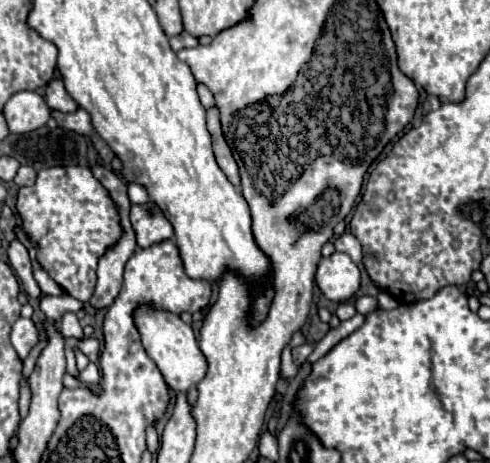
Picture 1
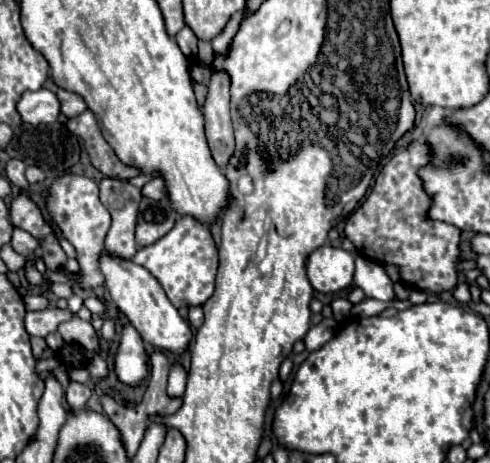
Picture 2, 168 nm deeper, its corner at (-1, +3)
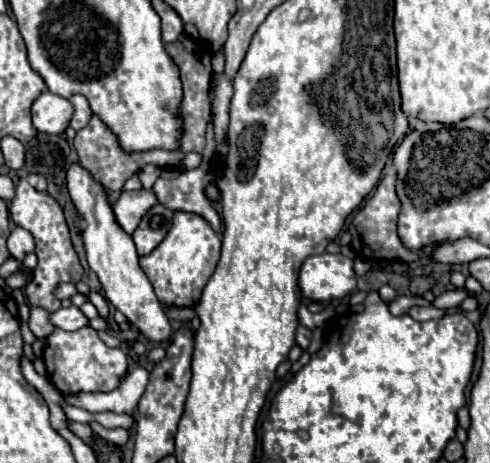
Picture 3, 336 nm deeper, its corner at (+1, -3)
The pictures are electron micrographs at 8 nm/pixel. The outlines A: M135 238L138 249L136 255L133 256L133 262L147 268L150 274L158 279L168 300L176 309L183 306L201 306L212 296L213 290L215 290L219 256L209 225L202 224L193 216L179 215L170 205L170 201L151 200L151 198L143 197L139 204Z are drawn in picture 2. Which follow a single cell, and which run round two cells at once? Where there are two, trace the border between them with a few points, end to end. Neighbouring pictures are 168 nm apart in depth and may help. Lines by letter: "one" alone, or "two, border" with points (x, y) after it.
A: two, border (179, 215), (164, 235), (156, 241), (138, 248)

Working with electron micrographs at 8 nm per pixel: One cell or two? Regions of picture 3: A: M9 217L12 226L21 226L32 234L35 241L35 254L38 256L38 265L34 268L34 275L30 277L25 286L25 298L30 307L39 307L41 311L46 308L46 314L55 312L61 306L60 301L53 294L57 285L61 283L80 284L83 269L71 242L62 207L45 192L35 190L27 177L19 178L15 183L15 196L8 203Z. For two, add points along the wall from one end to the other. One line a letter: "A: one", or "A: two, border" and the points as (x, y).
A: one

